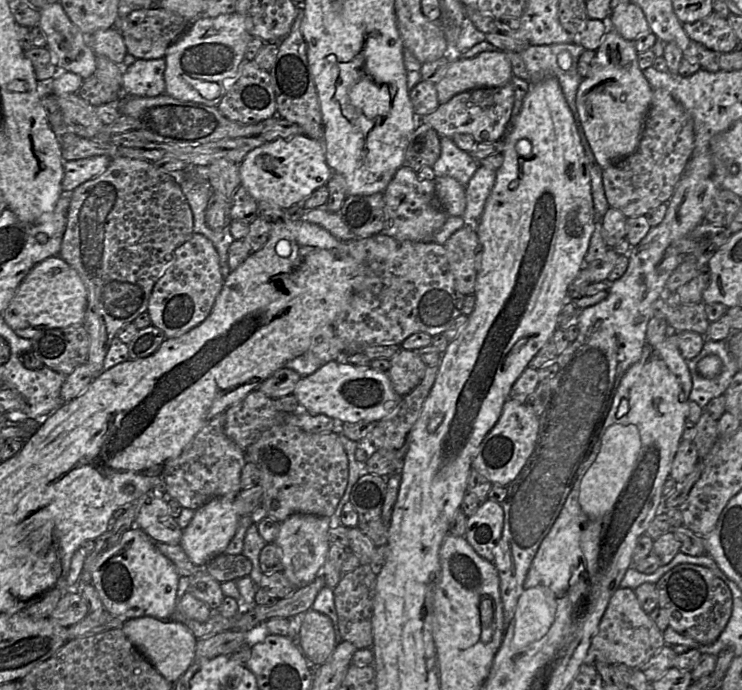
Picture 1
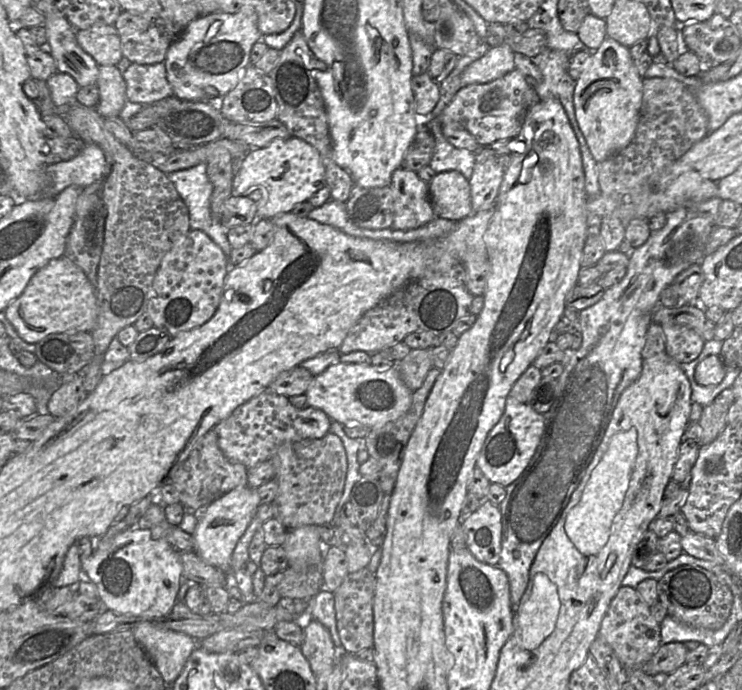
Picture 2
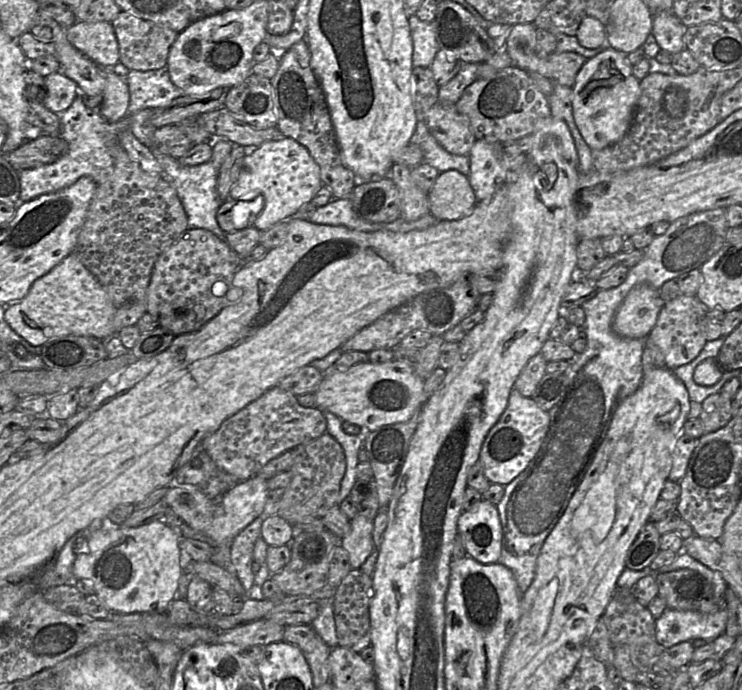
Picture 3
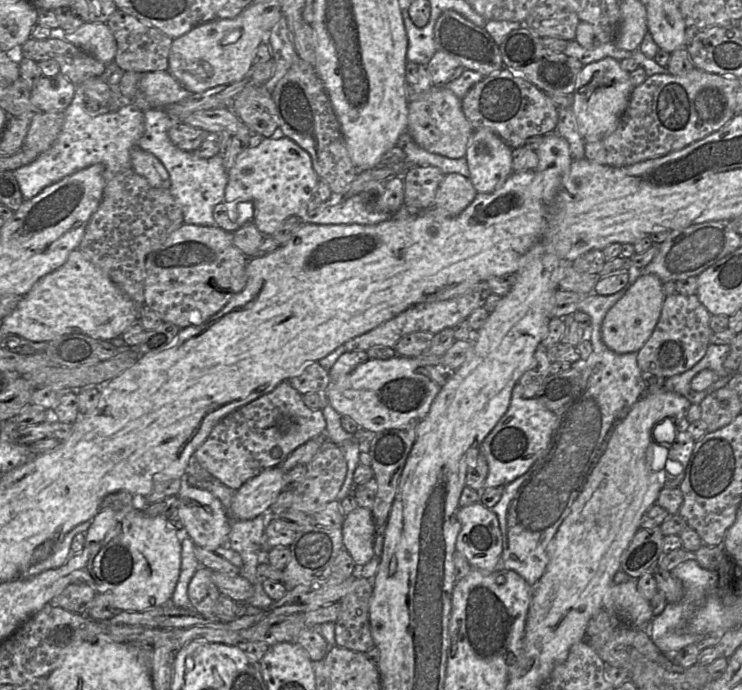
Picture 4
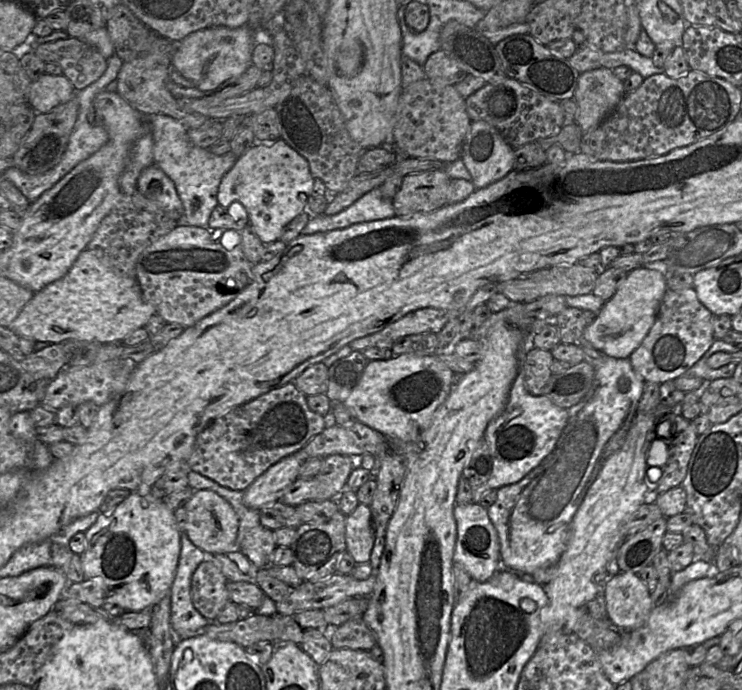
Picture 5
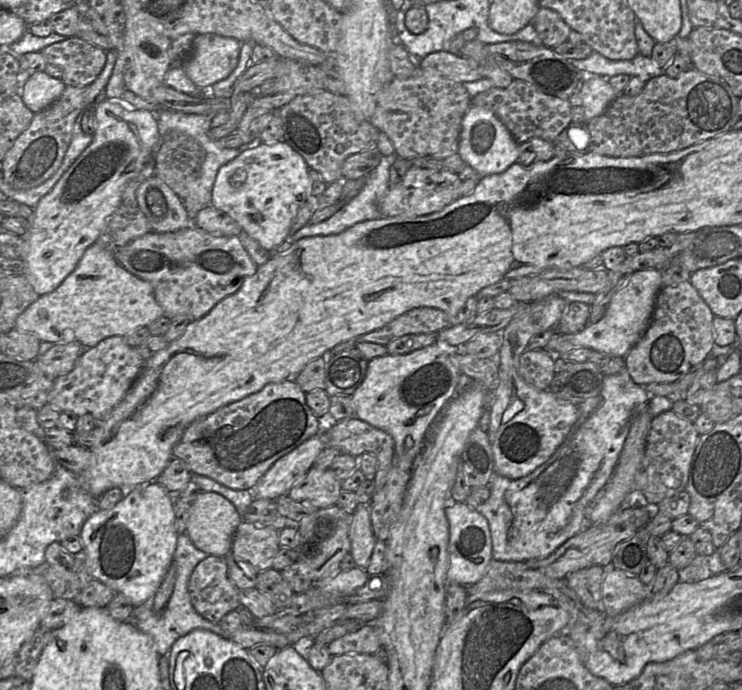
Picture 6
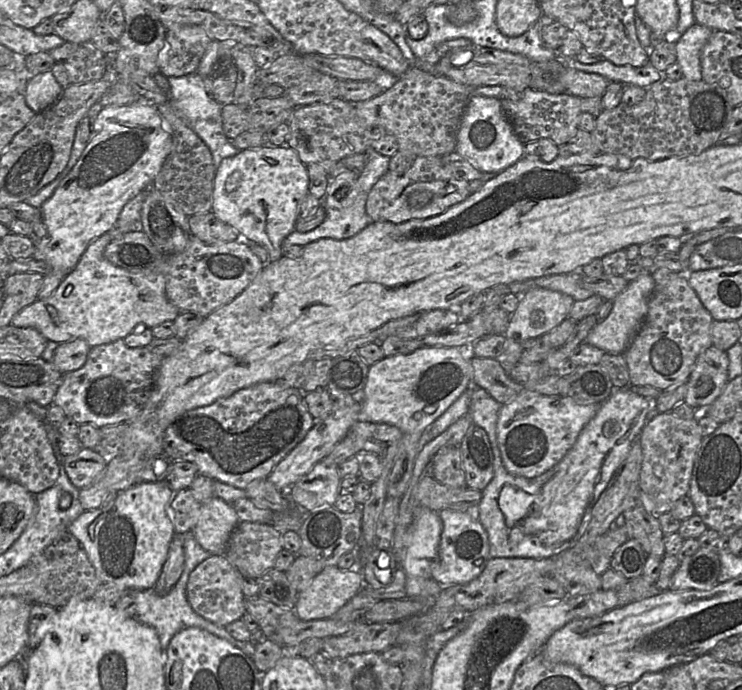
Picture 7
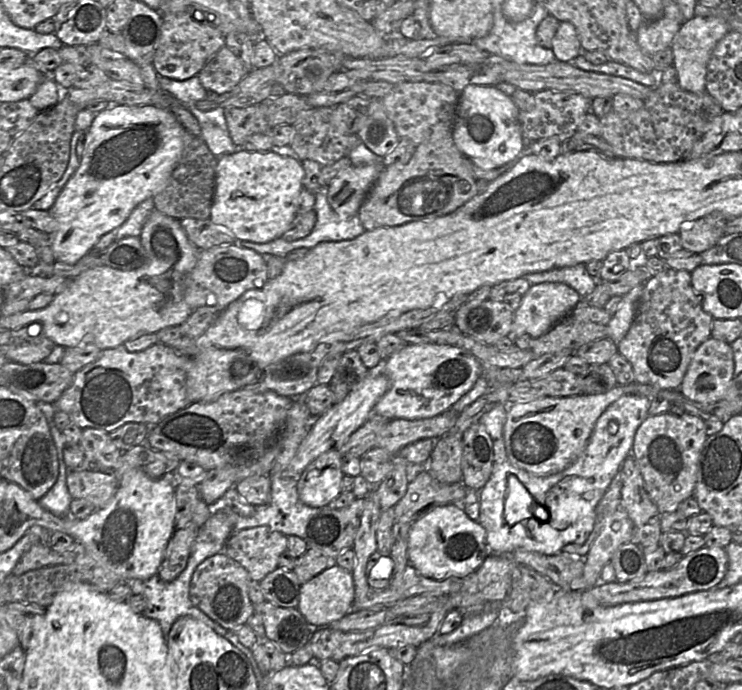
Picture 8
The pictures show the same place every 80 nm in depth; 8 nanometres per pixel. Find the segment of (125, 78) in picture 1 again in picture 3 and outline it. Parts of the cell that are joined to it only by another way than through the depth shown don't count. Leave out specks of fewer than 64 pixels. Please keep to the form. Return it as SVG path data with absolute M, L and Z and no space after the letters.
M168 67L157 70L130 70L126 76L130 101L128 116L142 109L161 109L183 94L170 79Z

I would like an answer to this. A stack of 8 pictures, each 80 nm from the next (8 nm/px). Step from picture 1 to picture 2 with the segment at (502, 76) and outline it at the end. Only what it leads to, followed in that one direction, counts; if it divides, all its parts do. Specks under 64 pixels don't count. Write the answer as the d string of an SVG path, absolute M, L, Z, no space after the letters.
M498 45L491 47L487 52L469 64L461 74L461 84L467 86L469 84L484 84L498 79L508 72L515 69L514 51L507 45Z

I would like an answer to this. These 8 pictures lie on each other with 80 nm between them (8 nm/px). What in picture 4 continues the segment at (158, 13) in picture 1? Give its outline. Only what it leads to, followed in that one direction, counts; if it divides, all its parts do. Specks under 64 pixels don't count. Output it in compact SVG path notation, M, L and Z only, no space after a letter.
M122 9L116 10L107 21L107 25L116 39L117 52L114 61L120 69L137 73L168 70L173 43L171 37L158 28L143 24L135 16Z

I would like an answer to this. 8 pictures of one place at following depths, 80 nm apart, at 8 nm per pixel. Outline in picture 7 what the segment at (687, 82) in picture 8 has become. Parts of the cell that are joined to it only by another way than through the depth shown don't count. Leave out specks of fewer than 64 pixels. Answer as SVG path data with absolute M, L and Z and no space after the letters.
M694 23L676 41L676 62L686 79L702 80L700 55L712 32L710 28Z

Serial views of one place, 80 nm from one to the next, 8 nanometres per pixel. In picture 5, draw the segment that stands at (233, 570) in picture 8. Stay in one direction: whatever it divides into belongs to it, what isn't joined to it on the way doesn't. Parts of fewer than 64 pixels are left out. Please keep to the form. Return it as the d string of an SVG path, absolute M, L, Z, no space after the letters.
M211 559L203 560L192 574L190 596L195 609L208 621L214 621L230 600L227 579Z

